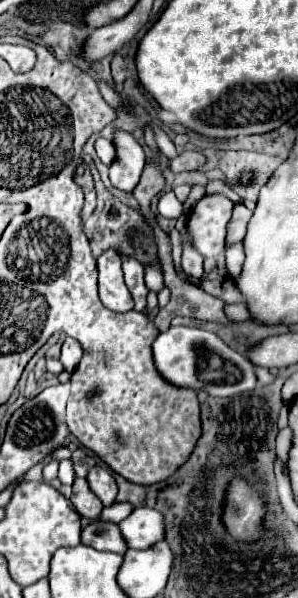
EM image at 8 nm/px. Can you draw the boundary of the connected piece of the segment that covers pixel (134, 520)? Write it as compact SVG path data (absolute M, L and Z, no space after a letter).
M135 508L125 520L119 522L127 548L145 550L163 540L163 514L151 508Z

